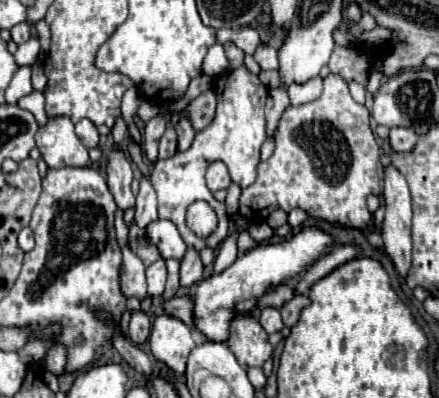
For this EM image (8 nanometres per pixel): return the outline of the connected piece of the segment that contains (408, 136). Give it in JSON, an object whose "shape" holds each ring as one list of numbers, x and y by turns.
{"shape":[[393,127,389,141,391,141,391,149,401,153,401,151,411,151,417,143,417,133,413,133,413,129,401,129,401,127]]}

